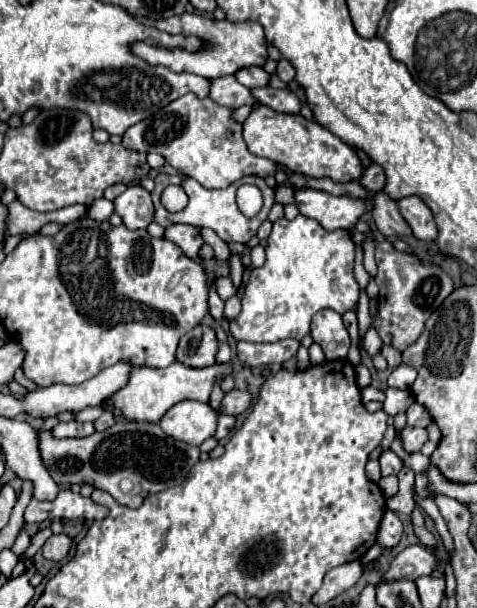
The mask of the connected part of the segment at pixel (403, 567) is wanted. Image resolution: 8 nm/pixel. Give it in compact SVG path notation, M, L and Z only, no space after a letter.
M407 546L401 550L393 562L389 564L387 572L383 574L381 582L391 582L391 580L415 580L417 576L427 576L433 572L437 562L437 556L427 550L425 546Z

